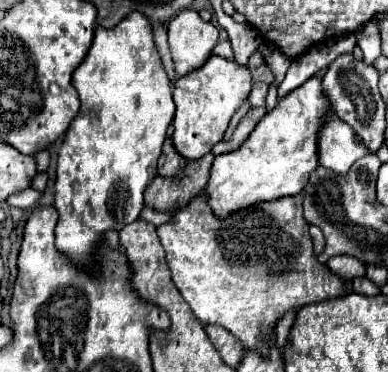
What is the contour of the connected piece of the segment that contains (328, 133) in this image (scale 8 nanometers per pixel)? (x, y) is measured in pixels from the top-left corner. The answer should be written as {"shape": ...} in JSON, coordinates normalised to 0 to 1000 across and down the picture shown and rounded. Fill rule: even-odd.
{"shape":[[[863,304],[838,315],[832,347],[822,347],[822,444],[889,470],[899,449],[946,411],[946,395],[894,331]]]}

